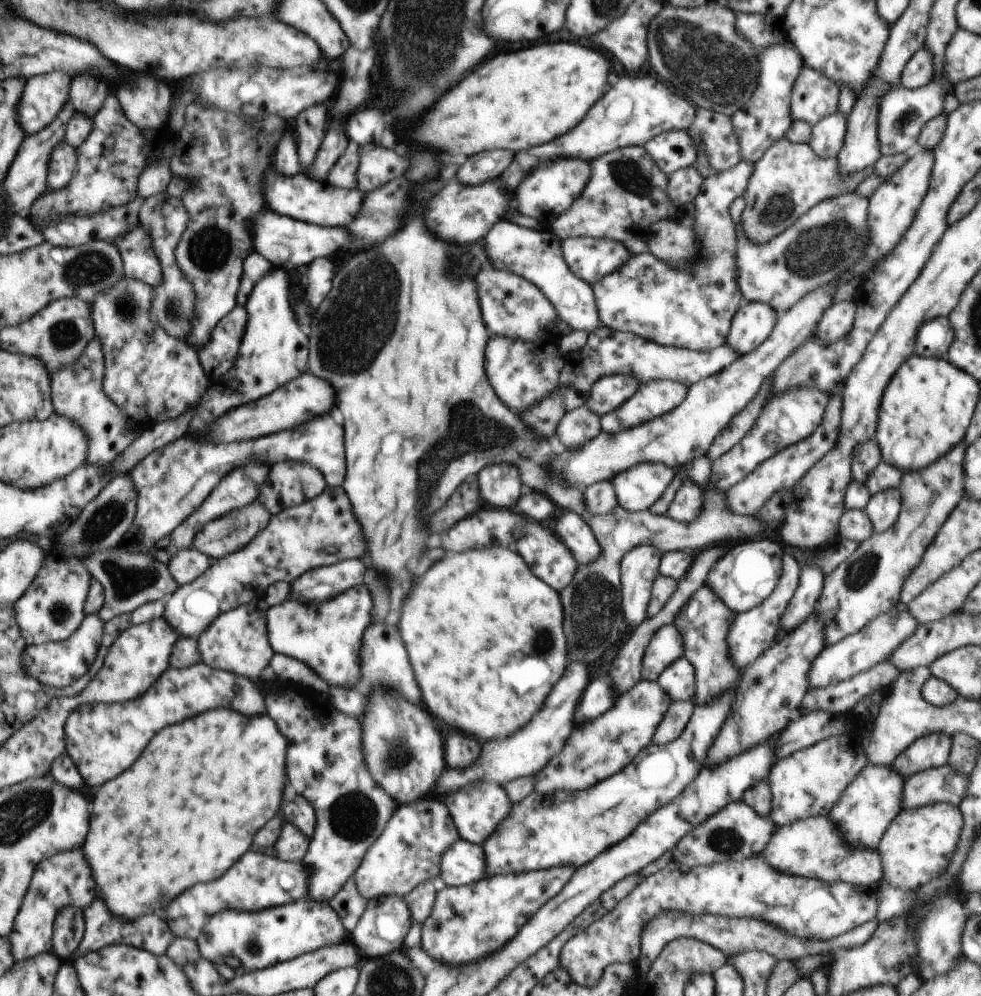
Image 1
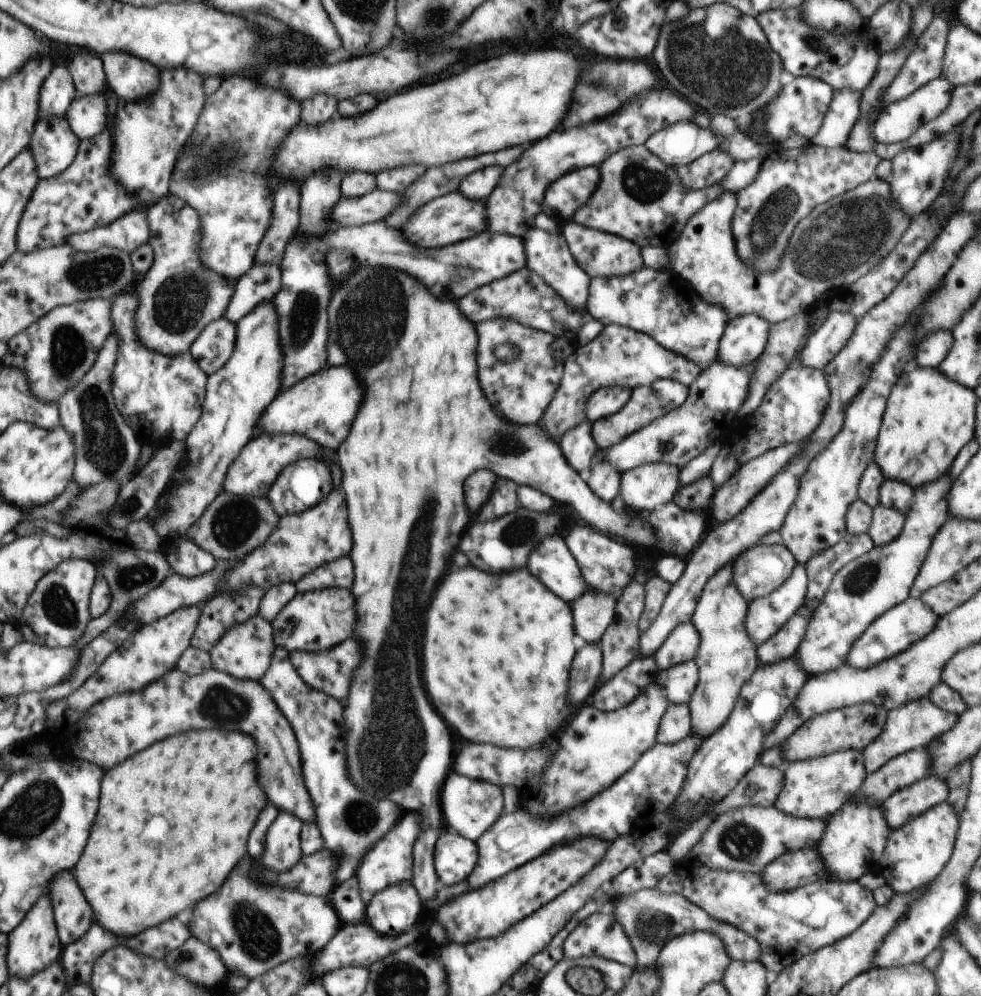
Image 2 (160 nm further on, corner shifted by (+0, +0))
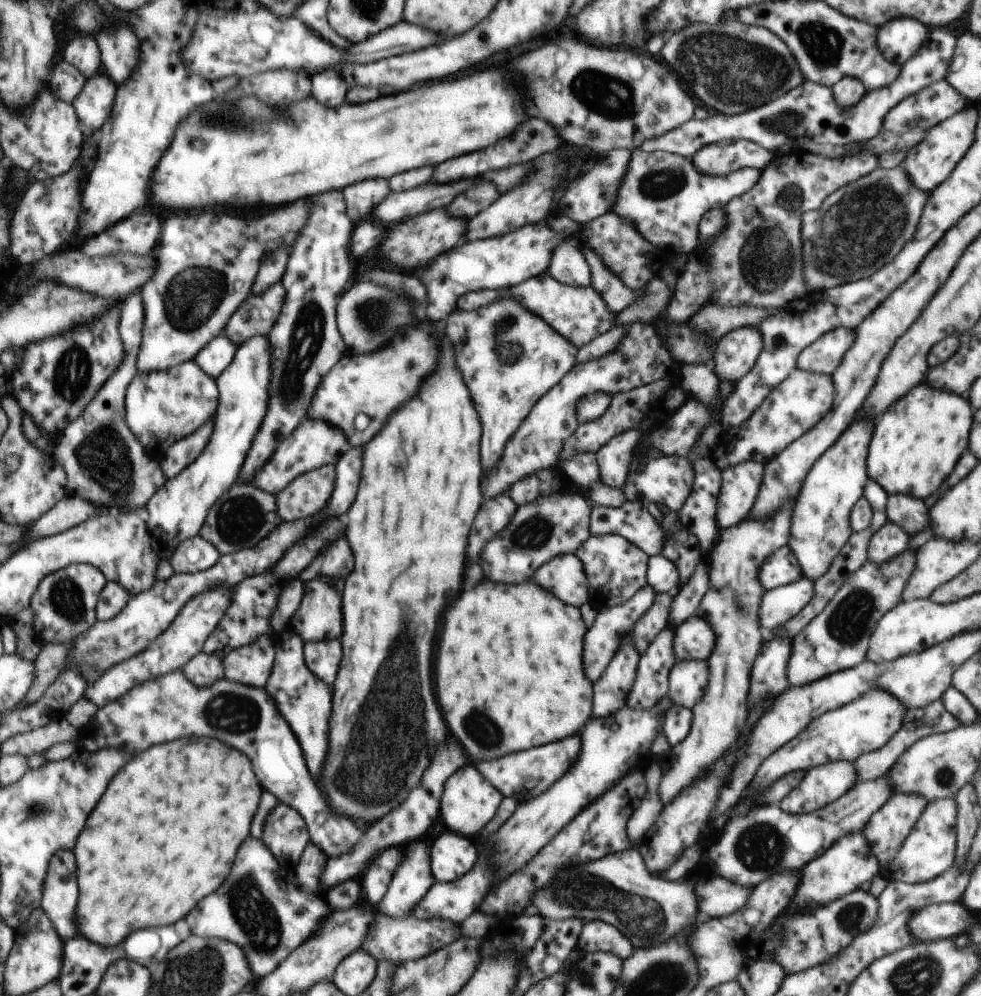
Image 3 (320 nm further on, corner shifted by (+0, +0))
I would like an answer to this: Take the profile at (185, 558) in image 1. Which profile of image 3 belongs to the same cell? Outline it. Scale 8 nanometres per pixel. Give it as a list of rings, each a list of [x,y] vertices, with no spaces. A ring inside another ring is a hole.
[[[198,534],[182,541],[169,561],[175,573],[197,573],[212,569],[220,558],[217,547]]]

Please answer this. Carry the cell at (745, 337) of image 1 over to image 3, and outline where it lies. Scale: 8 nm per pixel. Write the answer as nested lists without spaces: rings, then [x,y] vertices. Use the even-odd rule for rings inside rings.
[[[740,327],[723,336],[713,348],[713,371],[720,381],[734,384],[744,378],[762,352],[763,340],[754,327]]]

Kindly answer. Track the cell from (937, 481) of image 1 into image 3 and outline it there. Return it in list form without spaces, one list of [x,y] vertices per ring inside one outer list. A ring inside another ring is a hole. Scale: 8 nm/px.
[[[908,548],[891,561],[880,564],[867,560],[854,574],[848,576],[824,610],[791,638],[787,677],[792,686],[816,682],[866,660],[875,624],[902,600],[906,583],[916,566],[915,552]]]

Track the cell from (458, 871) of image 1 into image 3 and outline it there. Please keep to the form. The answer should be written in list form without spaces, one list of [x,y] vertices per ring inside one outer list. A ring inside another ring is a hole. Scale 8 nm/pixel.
[[[448,830],[431,837],[429,853],[435,880],[442,882],[454,882],[464,876],[479,857],[471,838]]]

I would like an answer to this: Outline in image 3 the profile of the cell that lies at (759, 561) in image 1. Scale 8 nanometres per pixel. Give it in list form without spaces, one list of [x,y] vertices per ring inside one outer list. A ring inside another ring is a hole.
[[[786,545],[780,550],[775,550],[763,562],[759,577],[764,590],[769,591],[776,587],[789,585],[804,576],[796,555]]]

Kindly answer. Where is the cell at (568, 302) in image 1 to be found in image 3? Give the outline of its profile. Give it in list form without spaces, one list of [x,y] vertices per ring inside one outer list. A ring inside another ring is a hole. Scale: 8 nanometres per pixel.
[[[571,239],[564,240],[553,250],[547,273],[565,285],[585,287],[591,284],[589,264]]]

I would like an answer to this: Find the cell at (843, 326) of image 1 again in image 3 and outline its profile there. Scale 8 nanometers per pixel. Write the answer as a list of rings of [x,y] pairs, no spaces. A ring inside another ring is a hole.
[[[836,327],[802,350],[797,368],[832,376],[854,341],[855,330]]]

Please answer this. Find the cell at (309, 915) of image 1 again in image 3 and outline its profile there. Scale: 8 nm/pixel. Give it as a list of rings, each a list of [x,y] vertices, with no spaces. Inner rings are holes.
[[[250,836],[250,842],[246,842],[246,846],[242,846],[242,854],[238,854],[238,862],[234,862],[234,874],[230,874],[230,882],[226,882],[222,890],[216,890],[216,894],[210,894],[206,902],[198,902],[198,910],[194,910],[190,918],[186,918],[192,934],[234,942],[244,950],[253,974],[258,974],[260,978],[270,974],[296,950],[296,946],[300,946],[316,932],[320,920],[331,912],[323,895],[307,893],[296,884],[294,875],[286,874],[283,869],[263,840]]]

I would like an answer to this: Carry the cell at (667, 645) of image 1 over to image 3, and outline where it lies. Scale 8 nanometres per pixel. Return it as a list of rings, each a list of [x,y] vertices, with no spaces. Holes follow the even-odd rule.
[[[696,614],[681,622],[675,630],[673,649],[678,661],[706,661],[715,649],[715,632]]]

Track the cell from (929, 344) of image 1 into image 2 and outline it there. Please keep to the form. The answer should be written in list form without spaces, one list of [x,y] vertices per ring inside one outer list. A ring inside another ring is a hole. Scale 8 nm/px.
[[[936,331],[930,333],[926,339],[923,339],[916,346],[916,356],[913,364],[934,369],[946,358],[952,345],[952,332]]]

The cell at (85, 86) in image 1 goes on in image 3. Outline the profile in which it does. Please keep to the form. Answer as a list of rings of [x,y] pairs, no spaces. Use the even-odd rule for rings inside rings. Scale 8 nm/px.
[[[78,34],[66,44],[66,60],[84,74],[87,80],[102,72],[101,52],[92,36]]]

